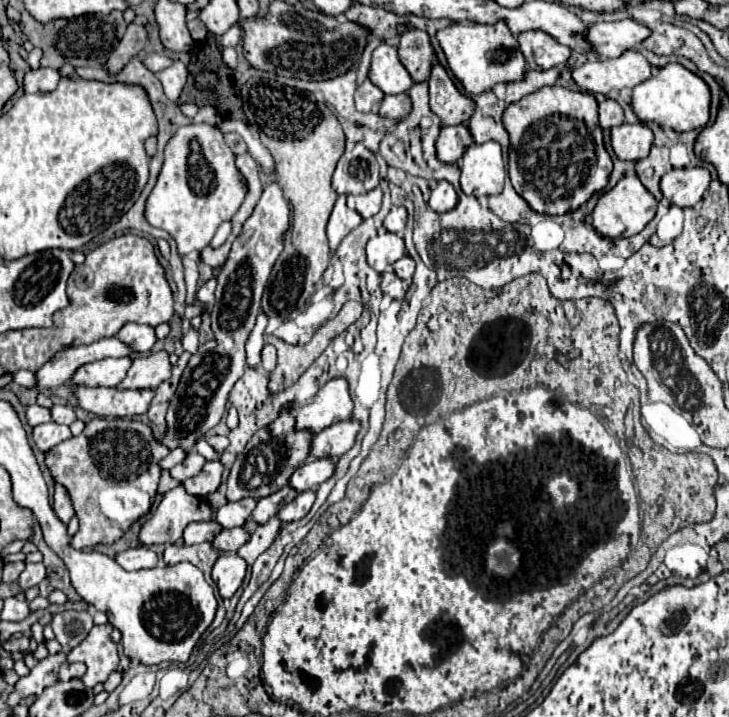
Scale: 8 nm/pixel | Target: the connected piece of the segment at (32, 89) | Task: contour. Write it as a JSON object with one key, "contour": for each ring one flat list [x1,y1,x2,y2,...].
{"contour":[[41,67,41,69,33,69,25,75,23,87,25,93,39,93,39,91,53,91,59,83,61,75,59,71,51,69,51,67]]}

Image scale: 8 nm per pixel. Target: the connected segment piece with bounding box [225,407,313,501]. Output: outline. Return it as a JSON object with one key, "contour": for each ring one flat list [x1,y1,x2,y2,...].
{"contour":[[283,407,279,411,277,419,269,423,267,427,259,429,243,449,243,453,237,455,229,479,227,479,227,499,229,501,239,501,243,497,267,497,275,491,279,491,283,485,289,483,293,471,305,463,311,451,311,441,313,435,311,431,299,431,295,427,295,417,291,415,289,407]]}

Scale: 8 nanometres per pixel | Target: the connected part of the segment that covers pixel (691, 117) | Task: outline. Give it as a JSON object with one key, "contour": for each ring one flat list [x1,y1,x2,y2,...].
{"contour":[[669,63,661,69,655,69,651,79,643,81,641,85,637,85,633,89,631,105,633,105,633,111,637,113,637,117,643,123,655,121,661,127,673,129,677,133,703,129,711,119,711,111,709,111,711,109,711,91,709,91,709,85,699,75,695,75,693,71,685,69,679,63]]}

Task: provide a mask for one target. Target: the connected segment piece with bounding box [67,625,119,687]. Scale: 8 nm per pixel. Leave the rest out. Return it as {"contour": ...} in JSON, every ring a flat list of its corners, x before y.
{"contour":[[95,625,91,633,67,655,69,663,85,663,87,671,83,675,83,683,87,687,95,687,97,683,105,683,107,677,117,669,119,655,117,645,109,637,111,625]]}

